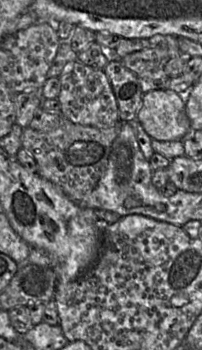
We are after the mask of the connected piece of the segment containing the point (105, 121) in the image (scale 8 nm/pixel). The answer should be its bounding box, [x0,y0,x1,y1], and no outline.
[57,62,119,128]

